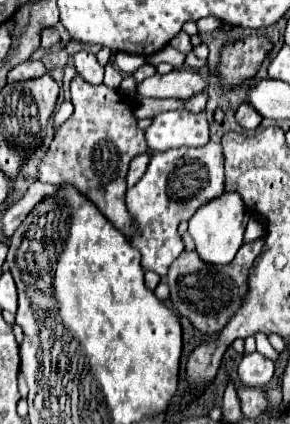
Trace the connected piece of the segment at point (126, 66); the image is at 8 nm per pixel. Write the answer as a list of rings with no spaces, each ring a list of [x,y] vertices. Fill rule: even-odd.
[[[116,52],[116,56],[112,58],[112,62],[114,62],[114,66],[116,66],[120,72],[124,72],[124,74],[134,74],[140,66],[146,64],[146,58],[138,56],[138,54],[118,54],[118,52]]]

